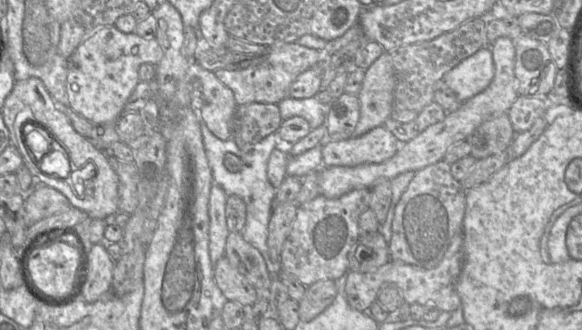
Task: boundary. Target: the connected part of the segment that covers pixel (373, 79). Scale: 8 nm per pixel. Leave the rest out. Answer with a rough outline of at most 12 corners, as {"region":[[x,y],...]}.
{"region":[[385,51],[365,70],[353,137],[391,117],[395,71]]}

